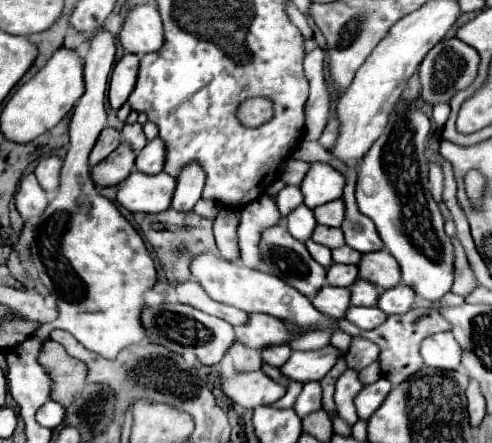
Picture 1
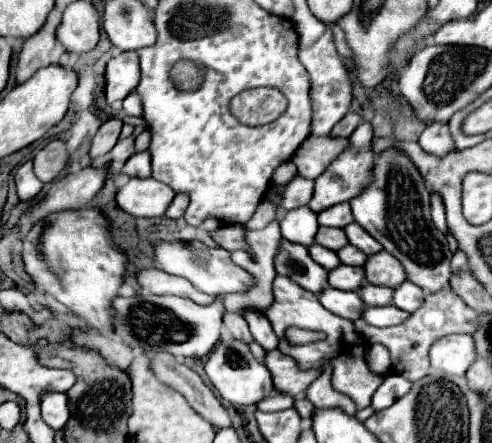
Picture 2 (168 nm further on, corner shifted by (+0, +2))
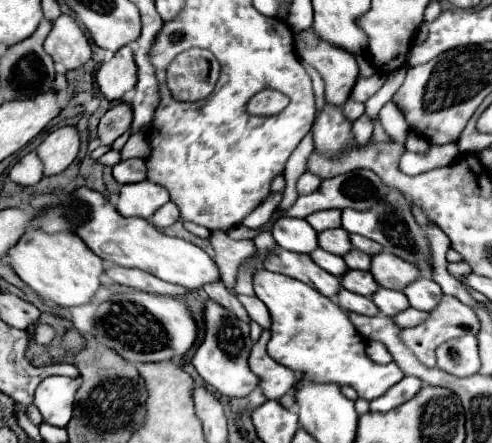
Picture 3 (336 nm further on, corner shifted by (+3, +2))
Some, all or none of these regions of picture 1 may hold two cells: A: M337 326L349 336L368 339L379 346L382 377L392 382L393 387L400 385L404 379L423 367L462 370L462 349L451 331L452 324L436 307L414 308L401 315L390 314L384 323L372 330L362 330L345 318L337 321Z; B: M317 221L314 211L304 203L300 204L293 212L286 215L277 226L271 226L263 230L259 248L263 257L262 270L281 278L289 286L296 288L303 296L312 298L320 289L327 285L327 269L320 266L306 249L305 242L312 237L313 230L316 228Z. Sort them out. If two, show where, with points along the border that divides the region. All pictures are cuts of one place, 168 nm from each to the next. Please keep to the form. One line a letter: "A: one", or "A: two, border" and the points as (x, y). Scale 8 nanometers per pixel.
A: two, border (450, 331), (434, 333), (420, 343), (419, 354), (425, 366)
B: two, border (283, 220), (287, 231), (304, 243)

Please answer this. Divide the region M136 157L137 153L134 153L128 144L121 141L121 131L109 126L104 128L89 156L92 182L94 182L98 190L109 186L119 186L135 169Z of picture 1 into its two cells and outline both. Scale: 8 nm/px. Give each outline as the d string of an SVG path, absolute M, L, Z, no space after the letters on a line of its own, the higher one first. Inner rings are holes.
M109 126L104 128L89 156L89 166L94 167L102 162L111 152L118 148L120 143L121 131Z
M121 141L114 152L111 152L102 162L91 167L90 177L97 189L119 186L128 178L135 169L137 153L131 147Z

